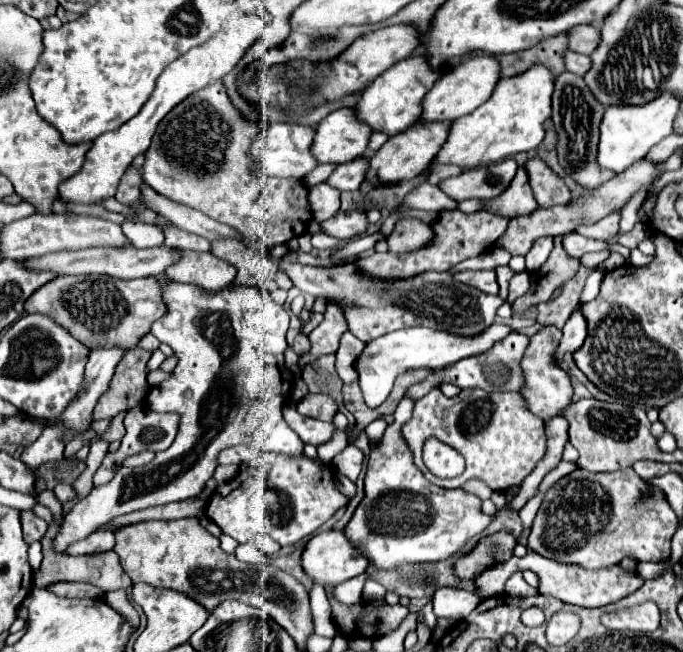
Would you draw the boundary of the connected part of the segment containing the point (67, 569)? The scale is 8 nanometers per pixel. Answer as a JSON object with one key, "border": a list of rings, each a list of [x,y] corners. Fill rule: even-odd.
{"border":[[[49,489],[40,493],[37,501],[52,511],[54,523],[49,525],[46,535],[44,535],[42,541],[40,541],[40,543],[42,543],[44,559],[42,559],[40,569],[34,573],[34,585],[32,585],[34,589],[48,589],[50,585],[60,583],[60,581],[82,581],[82,583],[90,583],[90,585],[96,585],[98,589],[102,589],[104,593],[116,591],[116,589],[130,589],[132,581],[130,581],[130,577],[124,573],[124,569],[122,569],[122,565],[120,565],[120,561],[118,561],[118,555],[116,555],[114,551],[98,553],[98,555],[75,557],[58,553],[58,551],[54,549],[54,537],[56,537],[64,520],[61,503],[55,497],[53,491]]]}

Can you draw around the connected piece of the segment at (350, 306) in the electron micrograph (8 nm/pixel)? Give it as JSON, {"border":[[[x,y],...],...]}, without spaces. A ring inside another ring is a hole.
{"border":[[[282,259],[280,261],[280,267],[284,273],[288,273],[288,277],[292,279],[292,283],[304,283],[304,289],[300,291],[306,291],[314,297],[324,297],[324,299],[334,299],[334,301],[342,301],[344,309],[346,309],[346,321],[348,321],[348,331],[354,333],[360,341],[370,341],[370,339],[376,339],[380,335],[386,335],[390,331],[396,331],[396,329],[404,329],[404,327],[432,327],[432,329],[442,329],[446,333],[460,333],[462,337],[474,337],[474,333],[482,333],[482,329],[488,329],[494,319],[496,319],[496,311],[502,303],[512,304],[518,297],[526,294],[530,289],[530,276],[528,271],[522,271],[513,276],[509,283],[509,294],[504,301],[502,297],[498,295],[488,295],[488,293],[482,293],[474,287],[468,287],[464,283],[458,283],[454,281],[454,277],[450,273],[424,273],[424,275],[418,275],[418,277],[412,277],[412,279],[404,279],[404,281],[392,281],[390,285],[382,287],[382,289],[376,289],[374,293],[370,293],[366,297],[366,279],[368,277],[362,277],[358,275],[352,265],[342,265],[342,267],[330,267],[330,269],[318,269],[318,267],[302,267],[302,265],[290,265]]]}

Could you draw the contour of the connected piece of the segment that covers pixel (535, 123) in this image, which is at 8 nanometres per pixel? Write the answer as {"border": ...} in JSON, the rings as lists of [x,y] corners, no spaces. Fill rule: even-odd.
{"border":[[[534,65],[518,77],[500,79],[494,87],[494,93],[486,103],[466,117],[460,117],[452,123],[450,133],[434,161],[422,171],[430,175],[436,165],[458,165],[460,169],[478,169],[502,159],[508,159],[520,151],[536,149],[544,139],[542,123],[550,117],[550,99],[554,89],[554,75],[542,65]]]}

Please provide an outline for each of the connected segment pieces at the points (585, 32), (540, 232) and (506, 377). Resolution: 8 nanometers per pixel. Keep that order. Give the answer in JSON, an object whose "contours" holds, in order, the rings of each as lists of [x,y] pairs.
{"contours":[[[[578,25],[566,33],[570,33],[570,51],[582,55],[590,55],[600,43],[600,31],[594,29],[592,25]]],[[[642,159],[636,161],[634,165],[630,165],[630,169],[618,173],[614,179],[610,179],[608,183],[604,183],[600,189],[596,191],[586,191],[586,197],[582,201],[578,201],[578,205],[570,203],[564,207],[550,207],[550,209],[538,209],[532,215],[526,217],[514,217],[510,219],[510,225],[506,229],[506,233],[492,245],[492,249],[502,247],[506,249],[510,255],[526,255],[532,247],[532,243],[540,237],[556,237],[562,235],[566,231],[574,231],[578,225],[590,225],[596,223],[600,219],[604,219],[610,213],[618,213],[624,209],[624,205],[640,191],[646,189],[646,197],[642,201],[642,205],[638,207],[638,221],[642,223],[650,223],[650,217],[654,217],[654,205],[656,205],[656,197],[658,191],[654,191],[654,183],[658,179],[658,161],[650,161],[650,159]]],[[[518,331],[508,333],[504,339],[496,341],[486,353],[480,353],[478,357],[466,357],[466,361],[458,361],[442,371],[434,371],[426,381],[414,385],[406,395],[412,399],[424,397],[430,389],[438,387],[440,383],[454,383],[460,389],[486,389],[486,391],[520,391],[524,385],[524,373],[520,369],[520,361],[524,357],[526,345],[530,343],[530,337]]]]}

